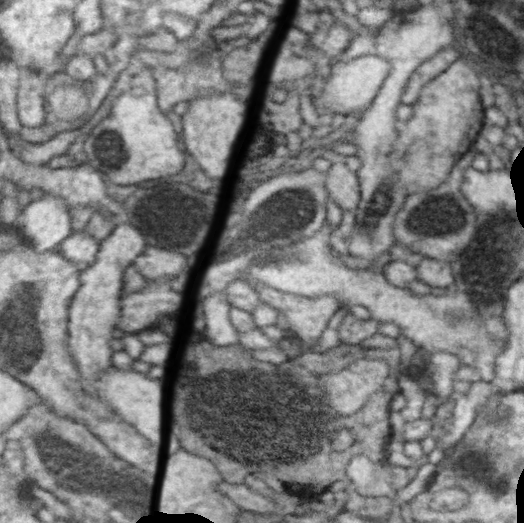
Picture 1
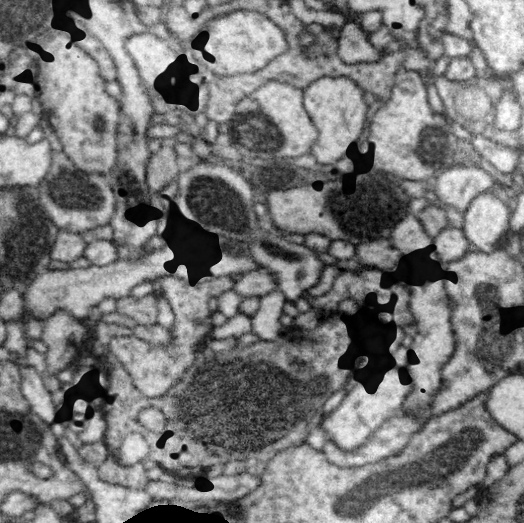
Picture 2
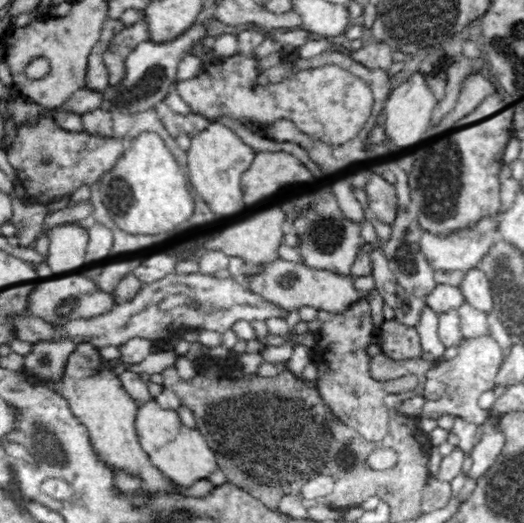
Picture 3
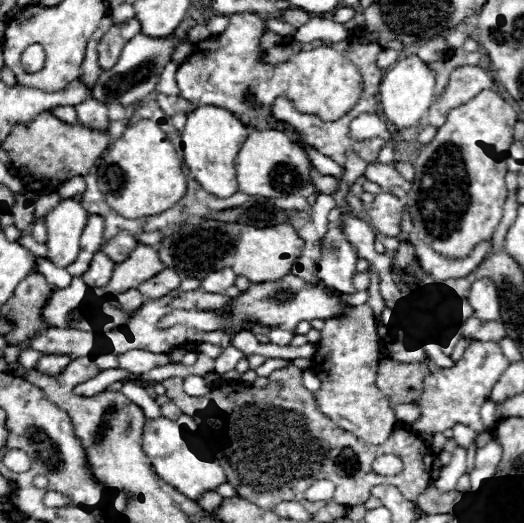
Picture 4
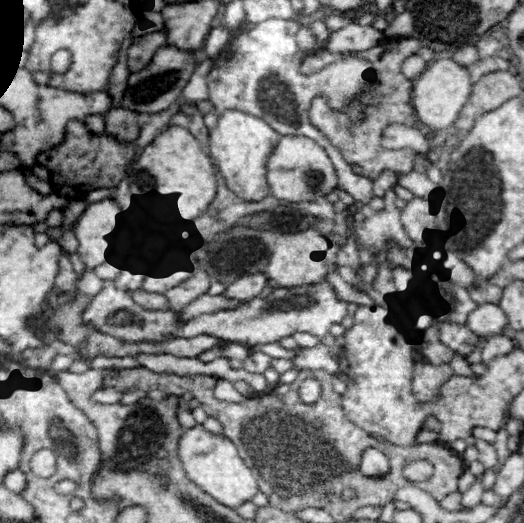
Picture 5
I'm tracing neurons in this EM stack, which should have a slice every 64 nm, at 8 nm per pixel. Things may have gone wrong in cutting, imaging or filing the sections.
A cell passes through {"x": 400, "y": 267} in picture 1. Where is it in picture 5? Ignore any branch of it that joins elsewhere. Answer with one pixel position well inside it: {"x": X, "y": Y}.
{"x": 487, "y": 320}

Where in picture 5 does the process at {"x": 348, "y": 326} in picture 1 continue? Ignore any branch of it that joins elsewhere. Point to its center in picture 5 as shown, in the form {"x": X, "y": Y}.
{"x": 432, "y": 351}

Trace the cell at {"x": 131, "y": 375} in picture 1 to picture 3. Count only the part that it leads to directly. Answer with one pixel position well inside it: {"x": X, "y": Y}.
{"x": 182, "y": 455}

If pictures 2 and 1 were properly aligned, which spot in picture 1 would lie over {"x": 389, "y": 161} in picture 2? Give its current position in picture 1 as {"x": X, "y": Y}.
{"x": 153, "y": 169}

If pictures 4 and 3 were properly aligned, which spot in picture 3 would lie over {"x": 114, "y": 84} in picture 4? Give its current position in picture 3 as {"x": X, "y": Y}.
{"x": 118, "y": 96}

